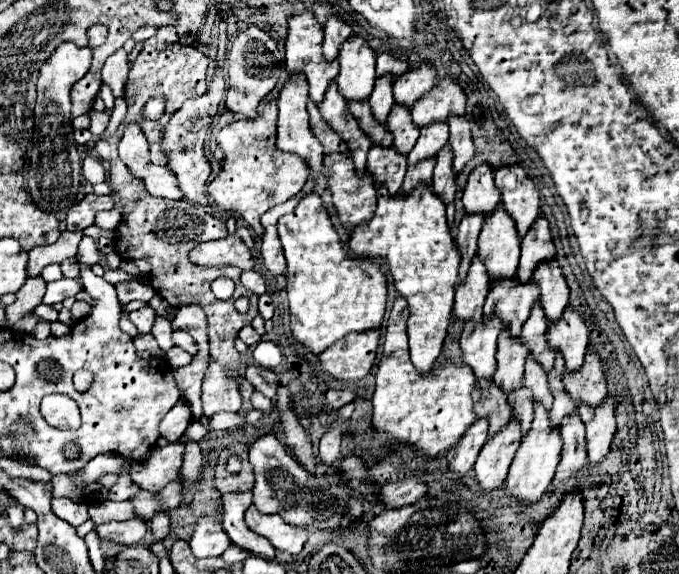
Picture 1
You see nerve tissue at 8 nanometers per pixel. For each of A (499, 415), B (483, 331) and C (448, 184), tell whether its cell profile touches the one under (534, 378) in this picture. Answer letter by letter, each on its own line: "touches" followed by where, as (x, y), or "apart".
A: apart
B: apart
C: apart

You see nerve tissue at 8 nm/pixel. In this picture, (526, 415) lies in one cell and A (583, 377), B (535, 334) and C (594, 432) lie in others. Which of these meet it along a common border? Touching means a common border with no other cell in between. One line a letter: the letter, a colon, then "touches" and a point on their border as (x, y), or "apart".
A: apart
B: apart
C: apart

